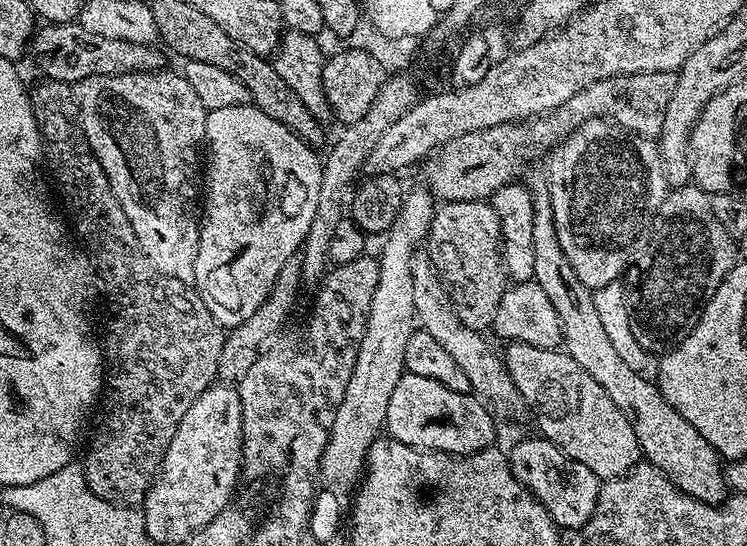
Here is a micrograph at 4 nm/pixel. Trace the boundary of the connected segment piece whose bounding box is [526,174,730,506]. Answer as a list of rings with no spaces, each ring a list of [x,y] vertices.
[[[547,175],[532,176],[526,180],[526,184],[532,193],[534,206],[534,279],[538,286],[542,286],[542,290],[546,290],[546,298],[550,298],[554,310],[558,310],[563,351],[567,352],[570,358],[574,358],[574,362],[578,362],[578,366],[586,370],[586,374],[590,374],[590,378],[594,378],[594,382],[598,382],[598,386],[602,386],[602,390],[606,390],[610,398],[614,398],[614,406],[618,406],[618,410],[626,414],[626,422],[634,426],[634,434],[638,438],[640,451],[647,463],[654,465],[674,487],[682,490],[690,498],[700,500],[704,504],[717,506],[723,504],[729,495],[730,485],[726,479],[725,469],[723,467],[720,469],[721,457],[717,456],[710,442],[706,442],[706,438],[702,438],[702,434],[698,434],[698,430],[694,430],[694,426],[690,426],[690,422],[686,422],[686,418],[682,418],[682,414],[678,414],[678,410],[674,410],[674,406],[666,402],[659,387],[649,377],[648,381],[644,372],[630,370],[630,366],[626,366],[626,362],[622,362],[621,356],[614,351],[614,346],[598,319],[598,309],[594,306],[592,297],[593,289],[588,288],[582,282],[582,278],[578,278],[578,274],[574,274],[574,266],[570,266],[570,258],[566,258],[562,242],[558,240]]]

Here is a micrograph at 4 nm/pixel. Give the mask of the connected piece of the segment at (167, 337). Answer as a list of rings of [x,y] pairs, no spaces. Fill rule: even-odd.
[[[40,78],[36,85],[31,85],[30,99],[32,113],[40,128],[43,163],[46,168],[48,163],[56,179],[56,188],[72,215],[71,227],[79,243],[86,249],[98,273],[99,283],[101,280],[108,291],[108,325],[102,335],[106,369],[106,395],[102,400],[104,421],[88,448],[88,457],[82,460],[84,477],[88,479],[88,486],[95,496],[117,500],[124,506],[136,506],[143,501],[148,487],[156,479],[170,446],[170,438],[174,438],[178,430],[178,422],[182,422],[186,410],[190,410],[196,399],[212,387],[217,379],[220,359],[226,353],[226,332],[210,314],[210,310],[206,310],[203,295],[192,284],[184,284],[178,278],[170,278],[159,272],[142,250],[134,234],[134,226],[130,226],[130,218],[126,218],[126,210],[122,210],[110,186],[110,178],[106,170],[102,170],[102,162],[98,162],[92,153],[84,129],[80,126],[80,107],[73,85],[61,80]]]

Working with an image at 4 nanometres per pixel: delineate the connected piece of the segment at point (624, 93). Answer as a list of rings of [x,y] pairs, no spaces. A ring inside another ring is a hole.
[[[639,72],[629,76],[602,78],[578,90],[570,102],[562,102],[562,106],[545,112],[543,116],[462,134],[443,144],[427,161],[427,187],[444,202],[488,200],[502,186],[513,183],[519,177],[516,175],[523,164],[535,156],[547,157],[561,140],[589,120],[607,120],[626,132],[633,132],[635,136],[659,137],[662,120],[666,118],[666,106],[675,86],[676,78],[671,72]]]

